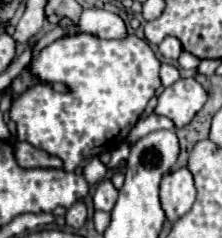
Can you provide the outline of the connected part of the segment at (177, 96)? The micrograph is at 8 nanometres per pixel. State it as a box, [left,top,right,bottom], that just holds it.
[154,78,206,128]

